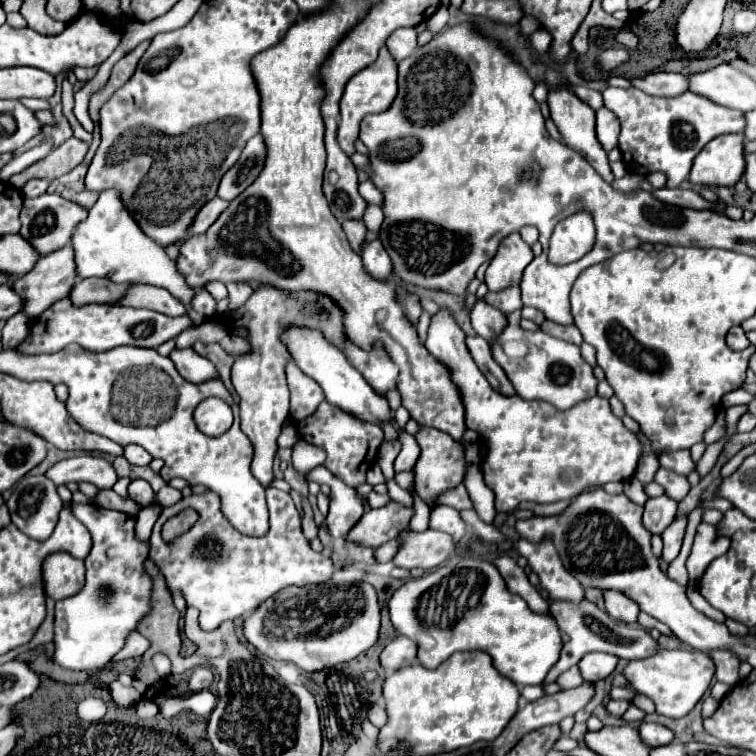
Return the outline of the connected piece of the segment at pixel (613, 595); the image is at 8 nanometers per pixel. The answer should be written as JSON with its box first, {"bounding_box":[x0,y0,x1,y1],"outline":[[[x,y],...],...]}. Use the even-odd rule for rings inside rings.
{"bounding_box":[602,590,640,622],"outline":[[[602,590],[604,592],[604,604],[606,604],[606,612],[620,620],[620,622],[636,622],[640,608],[636,606],[636,602],[632,602],[626,594],[620,594],[618,590]]]}

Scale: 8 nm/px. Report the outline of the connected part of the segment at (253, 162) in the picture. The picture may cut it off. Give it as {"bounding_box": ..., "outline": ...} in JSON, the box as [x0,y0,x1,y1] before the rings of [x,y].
{"bounding_box":[218,134,266,202],"outline":[[[256,134],[254,138],[248,140],[240,160],[222,176],[218,196],[228,202],[234,200],[240,192],[244,192],[254,182],[254,178],[264,168],[264,160],[266,160],[264,140],[260,134]]]}

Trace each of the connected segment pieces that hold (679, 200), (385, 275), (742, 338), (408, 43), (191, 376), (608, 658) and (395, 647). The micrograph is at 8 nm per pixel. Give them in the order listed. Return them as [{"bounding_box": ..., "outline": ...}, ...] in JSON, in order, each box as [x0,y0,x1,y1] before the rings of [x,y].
[{"bounding_box":[650,188,722,210],"outline":[[[662,188],[662,190],[652,190],[650,194],[654,198],[658,198],[660,202],[668,202],[668,204],[674,204],[674,206],[684,206],[684,208],[696,208],[696,210],[702,210],[702,208],[718,210],[718,208],[722,208],[722,204],[706,202],[700,194],[696,194],[692,190],[682,190],[682,188],[676,188],[676,190]]]},{"bounding_box":[362,242,392,280],"outline":[[[370,242],[362,246],[362,260],[364,260],[364,270],[376,278],[376,280],[390,280],[392,276],[392,262],[382,248],[380,242]]]},{"bounding_box":[726,326,750,350],"outline":[[[734,326],[732,330],[728,330],[728,334],[726,334],[726,344],[728,344],[728,348],[732,348],[732,350],[744,350],[744,348],[750,346],[750,342],[748,342],[742,326]]]},{"bounding_box":[386,28,416,62],"outline":[[[400,28],[386,40],[386,48],[392,54],[396,62],[400,62],[404,56],[410,56],[416,48],[416,30],[414,28]]]},{"bounding_box":[170,348,218,382],"outline":[[[174,348],[170,352],[170,360],[174,362],[176,370],[188,380],[188,382],[204,382],[208,378],[216,378],[218,372],[214,370],[214,364],[210,360],[198,356],[192,348]]]},{"bounding_box":[578,652,618,682],"outline":[[[590,652],[578,662],[578,668],[586,682],[598,682],[612,674],[612,670],[616,668],[616,662],[618,662],[618,658],[612,654]]]},{"bounding_box":[380,636,416,670],"outline":[[[398,636],[394,638],[380,654],[380,666],[384,670],[400,670],[404,666],[416,664],[416,644],[412,640],[408,640],[406,636]]]}]

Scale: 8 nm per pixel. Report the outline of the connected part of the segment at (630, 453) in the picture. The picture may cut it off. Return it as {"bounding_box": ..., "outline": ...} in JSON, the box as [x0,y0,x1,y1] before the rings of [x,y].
{"bounding_box":[424,308,644,512],"outline":[[[442,308],[436,316],[432,316],[428,340],[424,346],[438,362],[442,362],[450,370],[450,378],[460,390],[462,404],[466,410],[466,428],[478,432],[480,442],[484,446],[480,468],[482,468],[486,486],[490,486],[496,494],[498,512],[512,512],[522,500],[536,502],[536,504],[568,500],[582,494],[590,486],[604,486],[606,482],[626,482],[634,476],[644,444],[634,432],[630,432],[622,424],[620,418],[612,414],[612,408],[606,398],[594,396],[590,400],[576,404],[566,412],[558,412],[546,402],[538,402],[538,400],[528,402],[528,400],[522,400],[518,394],[504,396],[488,384],[484,374],[476,366],[474,358],[468,354],[464,340],[466,340],[464,332],[452,320],[448,310]]]}

